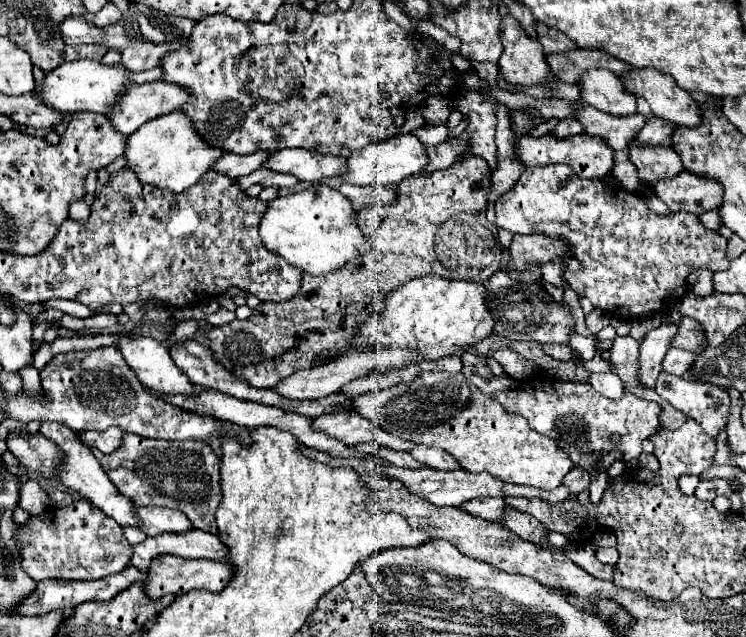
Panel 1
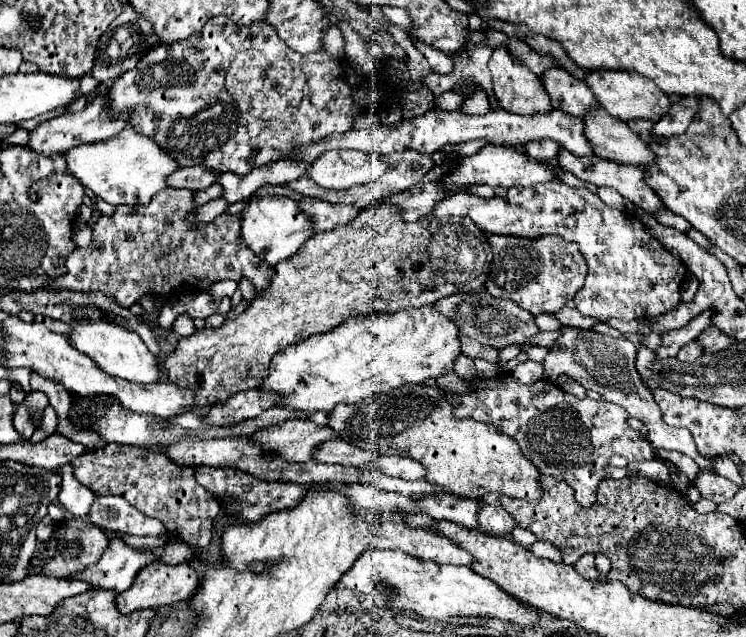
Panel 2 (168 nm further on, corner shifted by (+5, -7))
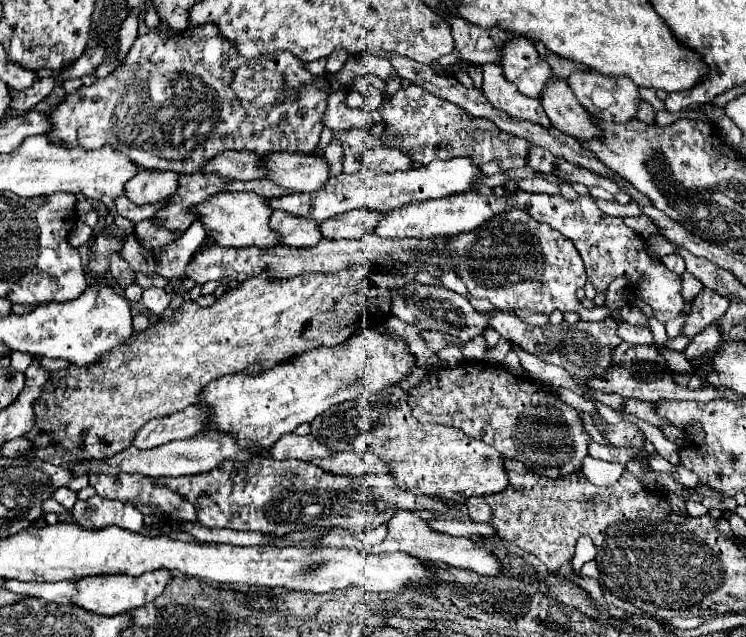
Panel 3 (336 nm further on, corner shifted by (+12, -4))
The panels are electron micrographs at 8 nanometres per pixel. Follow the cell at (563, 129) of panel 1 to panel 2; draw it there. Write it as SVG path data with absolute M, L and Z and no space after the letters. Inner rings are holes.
M537 140L525 146L527 154L531 158L541 158L541 160L555 160L555 156L559 154L559 144L555 144L555 140Z

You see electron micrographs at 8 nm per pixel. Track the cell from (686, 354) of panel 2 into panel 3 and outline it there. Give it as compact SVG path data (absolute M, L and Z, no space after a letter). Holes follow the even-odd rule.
M712 323L708 329L704 329L702 333L698 333L698 335L692 339L692 343L686 347L684 355L686 355L686 359L702 357L706 351L714 349L720 341L722 341L722 339L720 339L720 329L718 329L716 323Z

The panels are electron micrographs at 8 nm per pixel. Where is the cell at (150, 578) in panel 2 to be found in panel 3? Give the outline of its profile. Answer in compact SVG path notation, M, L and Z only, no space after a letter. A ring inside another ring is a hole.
M166 569L144 573L140 577L128 575L112 575L112 577L84 577L76 581L76 597L72 597L72 605L88 609L98 615L120 615L130 609L138 609L148 601L154 601L170 581L170 573Z

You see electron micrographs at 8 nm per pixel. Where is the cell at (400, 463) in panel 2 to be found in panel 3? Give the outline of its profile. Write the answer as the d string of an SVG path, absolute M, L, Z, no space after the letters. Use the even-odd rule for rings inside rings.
M334 453L332 457L316 459L310 463L334 475L366 475L366 473L386 475L388 473L388 465L380 461L380 457L376 457L374 453Z

